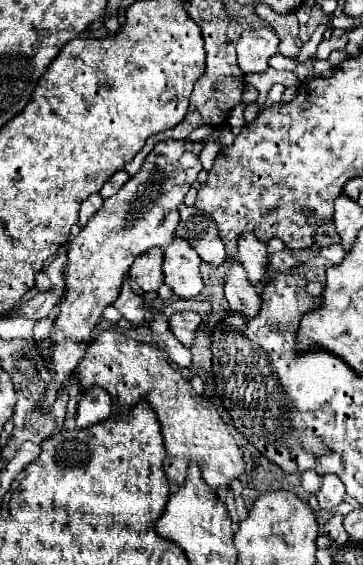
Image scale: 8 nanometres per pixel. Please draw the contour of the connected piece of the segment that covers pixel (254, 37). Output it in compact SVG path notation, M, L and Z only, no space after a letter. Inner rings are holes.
M272 28L262 30L248 30L242 32L238 44L238 66L244 74L248 72L264 72L268 68L268 60L272 54L278 52L278 36Z

